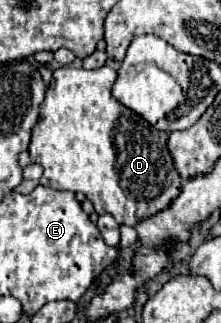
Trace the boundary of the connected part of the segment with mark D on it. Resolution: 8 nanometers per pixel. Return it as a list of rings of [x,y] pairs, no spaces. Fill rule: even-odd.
[[[62,66],[54,70],[52,82],[46,90],[46,100],[40,104],[40,118],[32,130],[28,146],[30,160],[44,168],[40,178],[42,186],[54,190],[82,192],[94,204],[98,214],[112,214],[120,226],[136,226],[140,220],[152,218],[166,210],[182,192],[182,178],[174,168],[174,160],[166,146],[168,134],[156,130],[142,116],[122,106],[112,98],[110,90],[116,82],[116,70],[102,66],[98,70],[84,70]],[[118,186],[124,196],[118,196]]]

